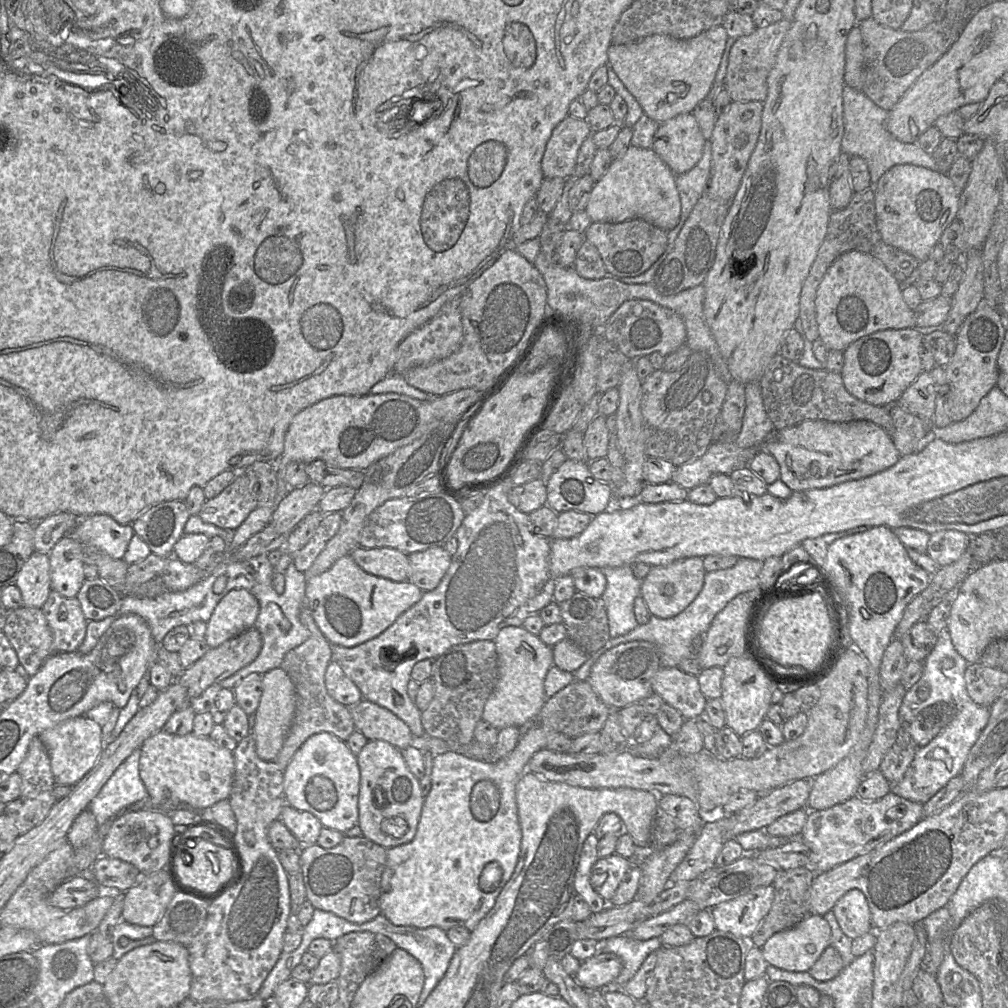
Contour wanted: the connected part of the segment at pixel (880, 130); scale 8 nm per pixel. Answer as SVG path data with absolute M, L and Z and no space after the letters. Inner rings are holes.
M844 85L842 98L844 132L841 150L849 156L859 156L866 161L872 187L888 169L897 164L911 164L938 170L932 155L923 151L917 143L901 142L888 132L885 127L888 111L877 106L862 91Z

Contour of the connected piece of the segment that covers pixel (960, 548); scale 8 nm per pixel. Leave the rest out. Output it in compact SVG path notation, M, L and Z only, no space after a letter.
M956 529L933 532L930 534L926 552L939 566L951 564L966 551L970 537Z

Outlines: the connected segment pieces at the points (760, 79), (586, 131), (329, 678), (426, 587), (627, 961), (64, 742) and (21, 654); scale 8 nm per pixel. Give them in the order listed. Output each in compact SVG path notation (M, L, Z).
M783 18L782 20L764 27L756 27L749 35L737 38L730 50L727 72L724 85L732 101L761 101L767 97L768 87L767 78L775 63L778 50L784 37L791 27L791 21Z
M568 115L552 131L541 161L544 178L574 175L579 149L592 131L585 119Z
M330 661L325 672L325 687L332 699L348 708L362 700L358 687L333 661Z
M443 547L409 554L411 583L423 592L434 590L447 572L452 556Z
M619 935L608 938L599 944L599 951L614 953L619 956L622 960L622 970L619 976L606 987L600 989L604 990L622 990L621 988L625 983L627 983L630 979L634 977L636 972L639 970L644 960L648 957L648 955L656 950L658 950L662 945L662 942L659 937L654 937L648 940L637 940L632 938L629 935Z
M86 716L68 719L39 734L47 748L56 785L74 786L94 767L104 748L101 726Z
M41 608L6 610L7 618L2 630L15 650L19 664L32 677L53 654L52 631Z

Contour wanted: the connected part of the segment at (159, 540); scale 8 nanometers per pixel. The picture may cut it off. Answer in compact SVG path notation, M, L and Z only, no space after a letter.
M167 501L140 515L132 523L132 528L153 554L171 557L174 545L184 535L189 517L184 501Z

